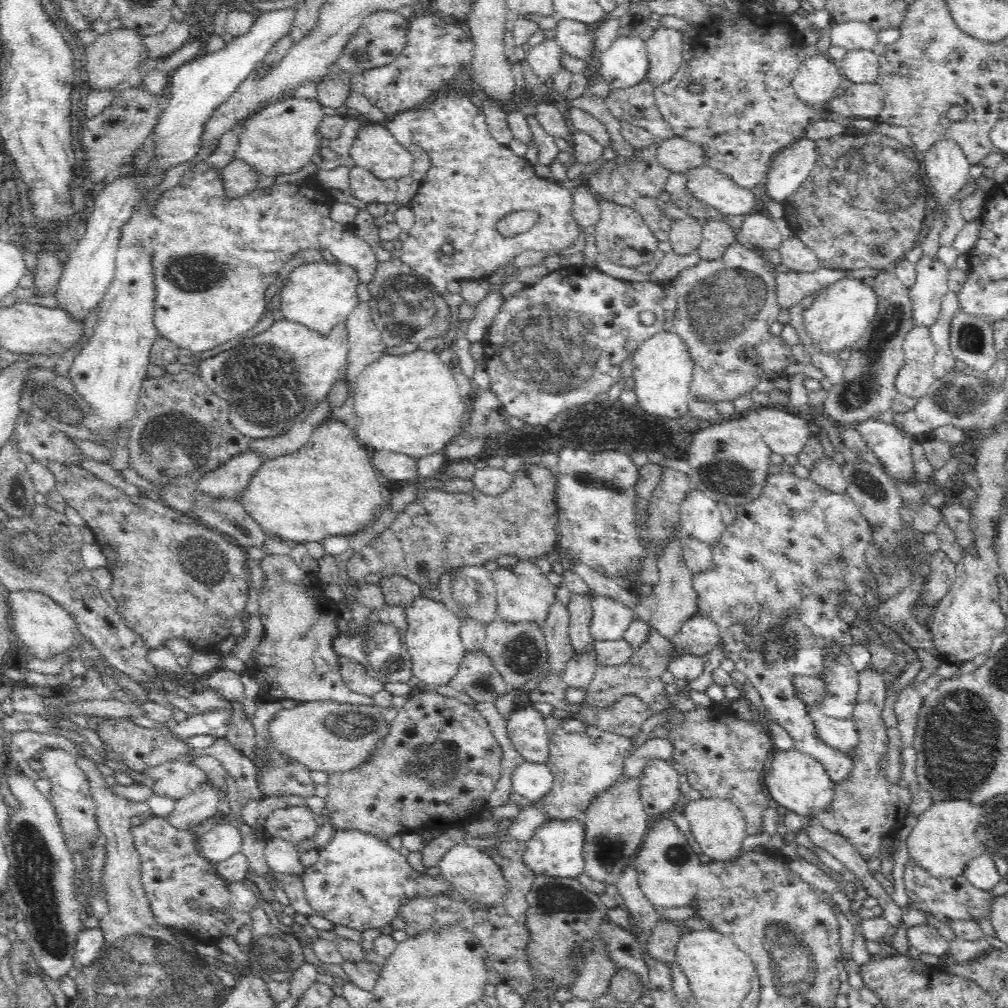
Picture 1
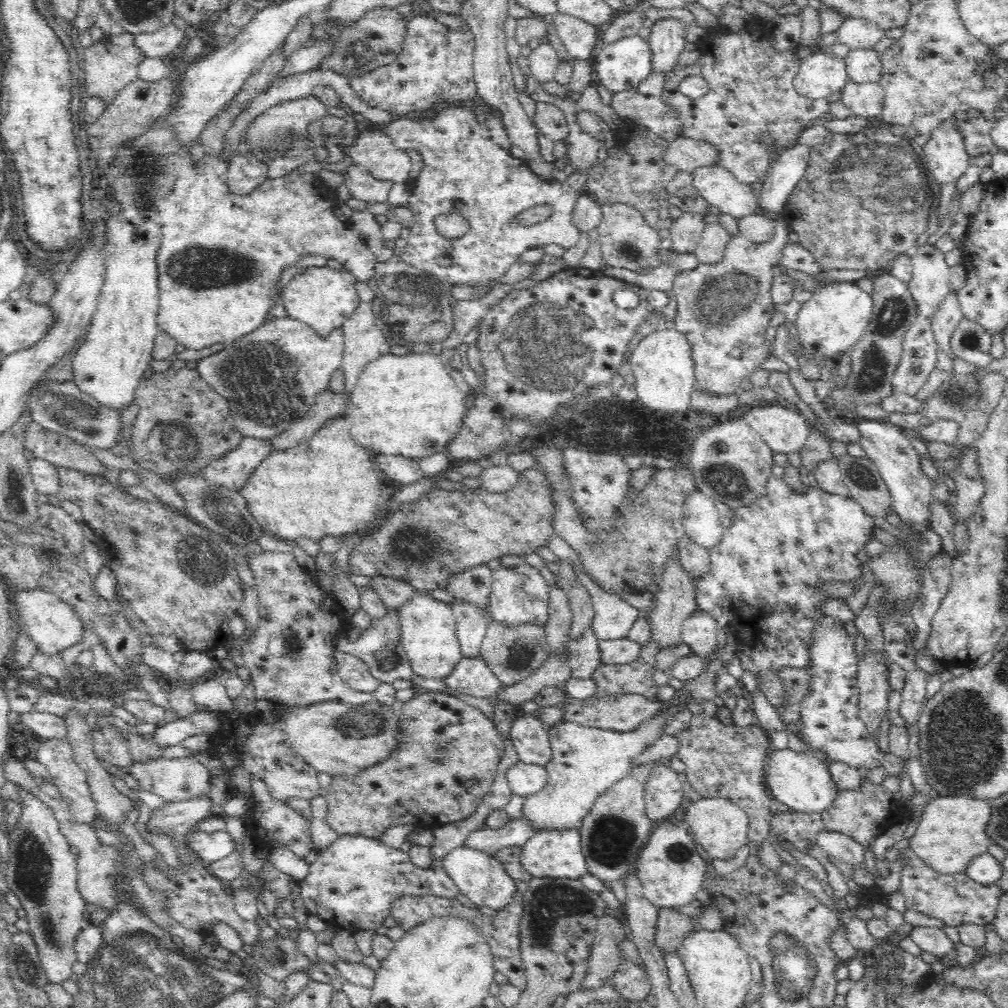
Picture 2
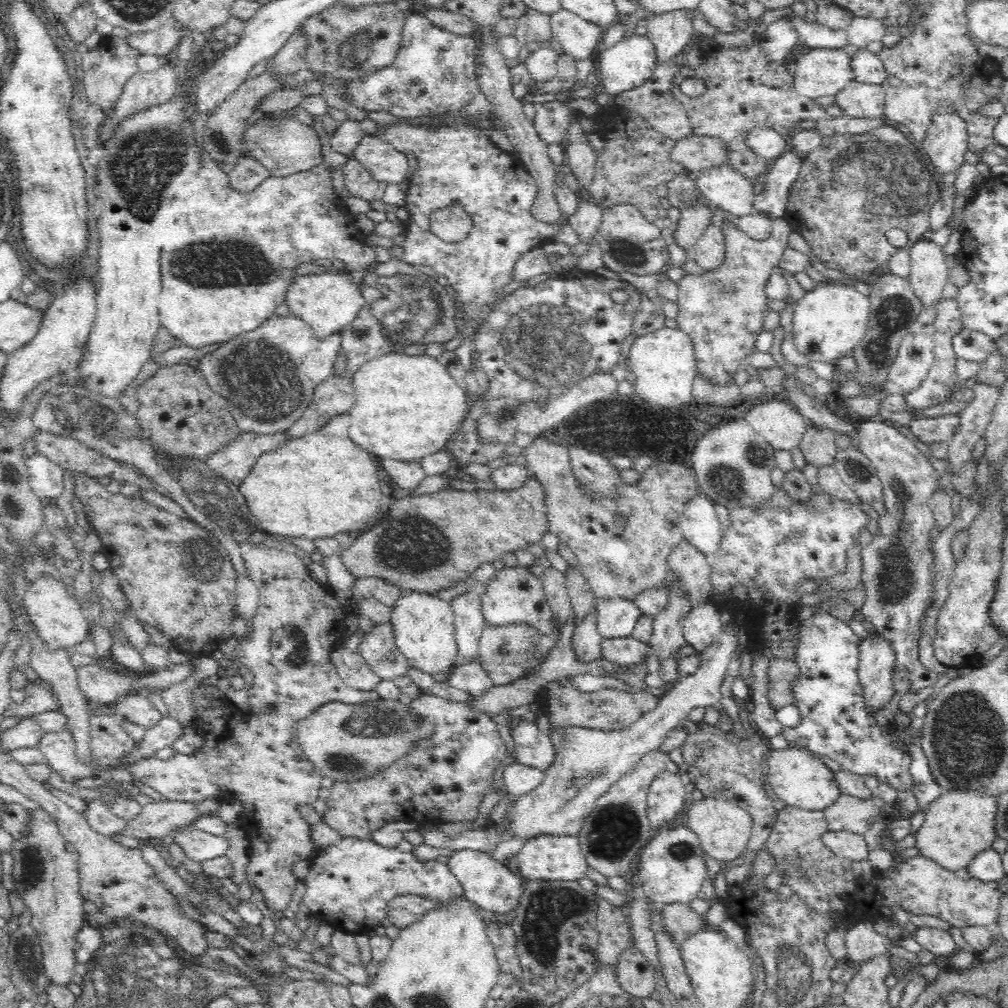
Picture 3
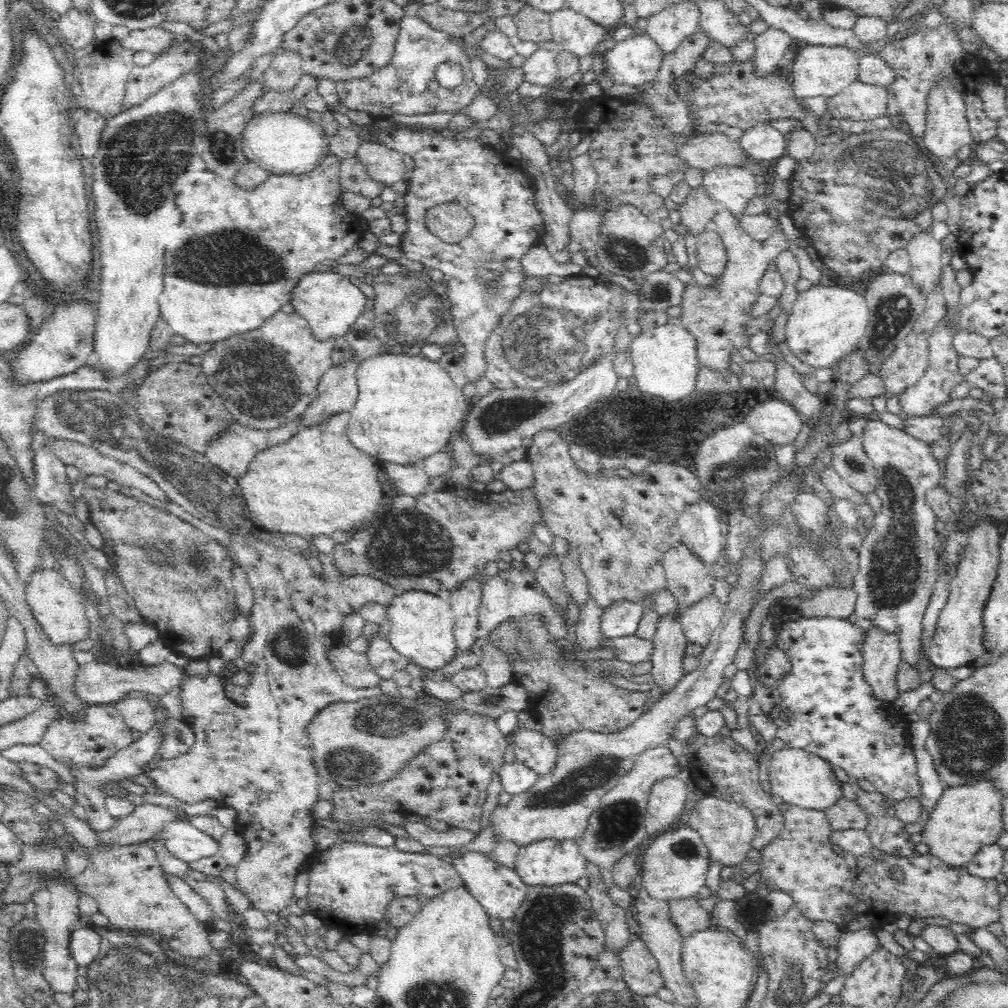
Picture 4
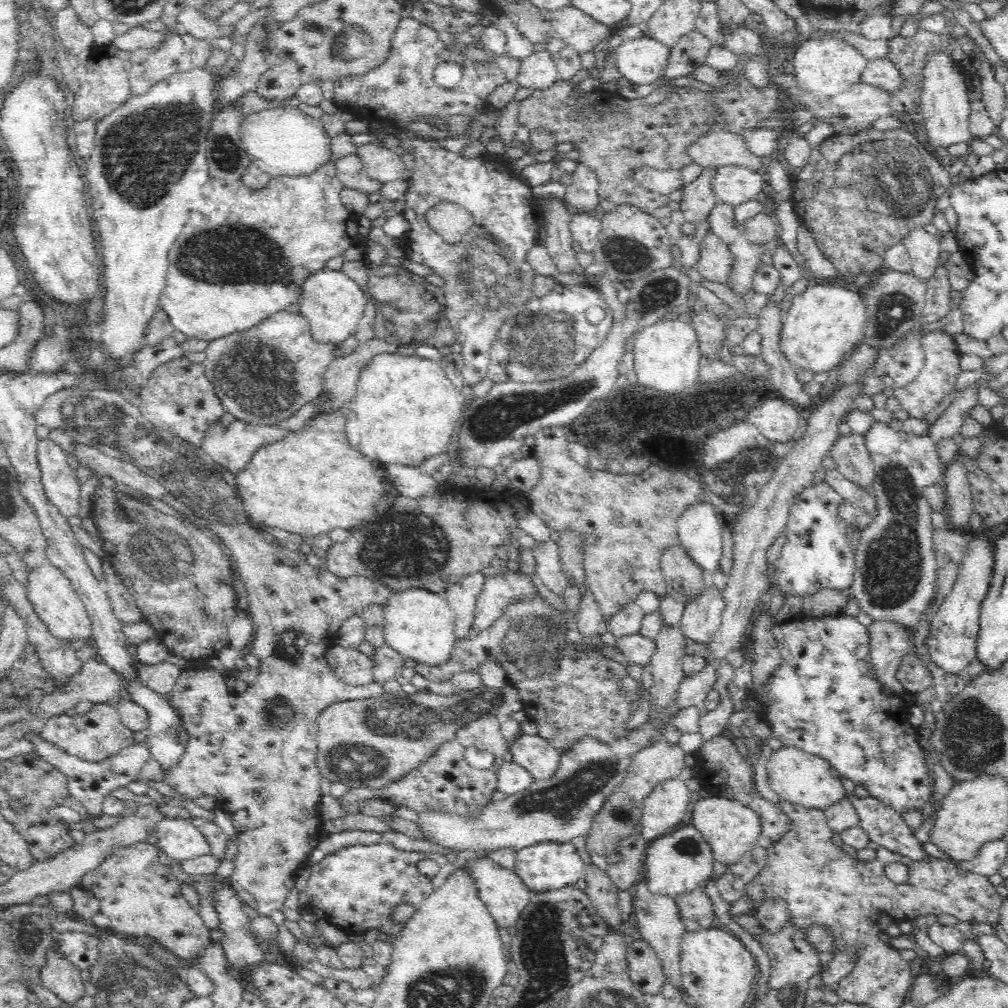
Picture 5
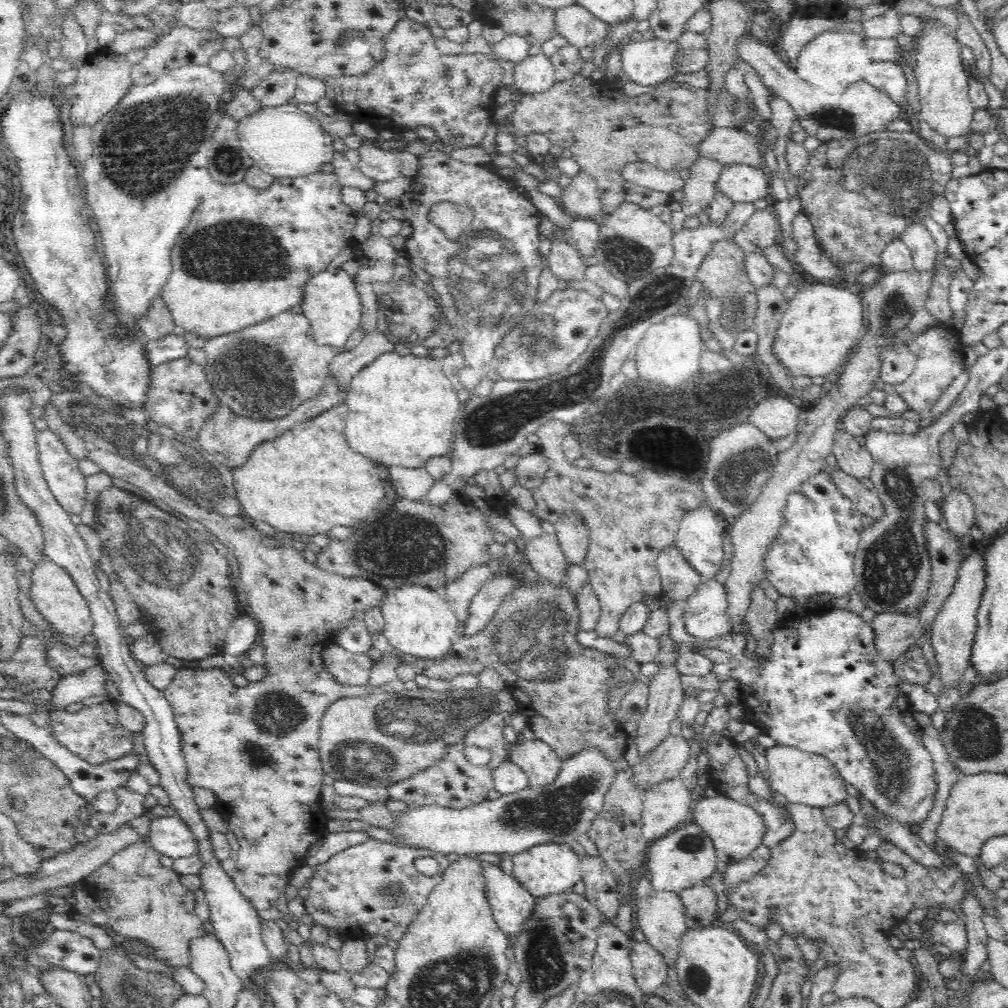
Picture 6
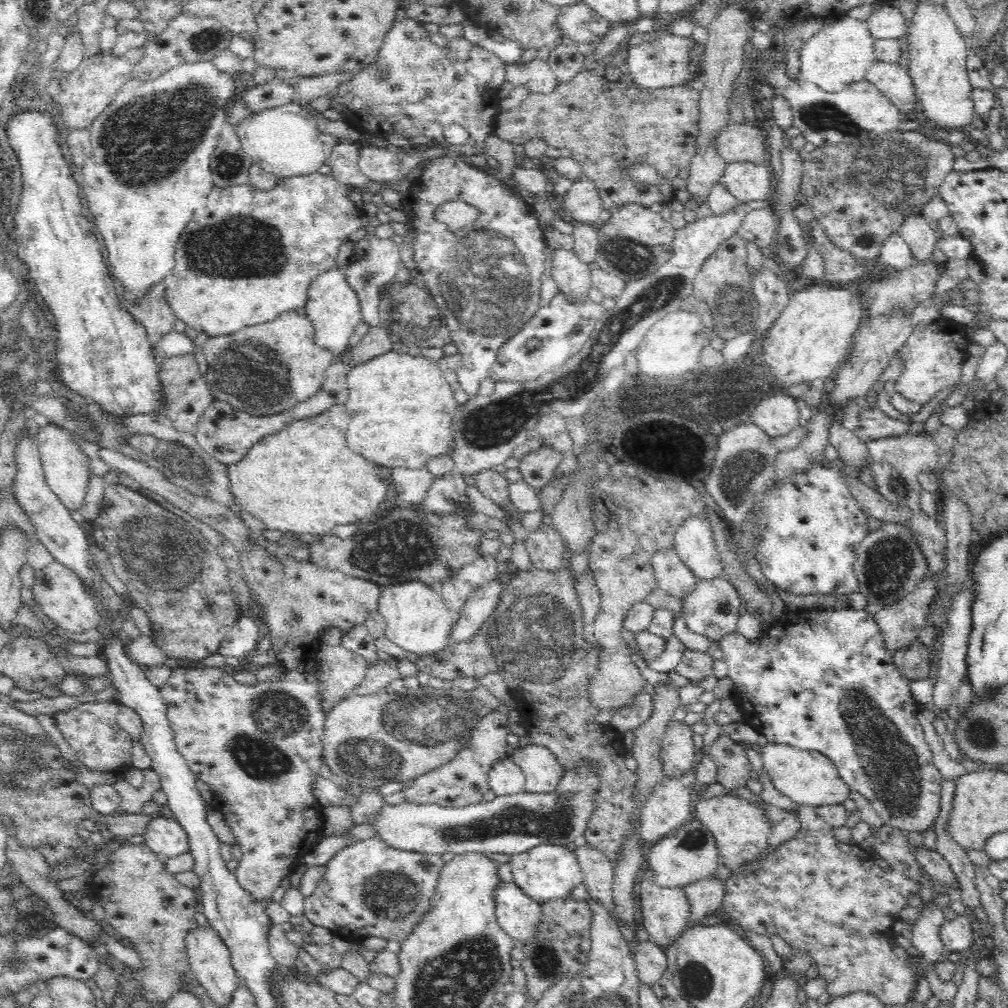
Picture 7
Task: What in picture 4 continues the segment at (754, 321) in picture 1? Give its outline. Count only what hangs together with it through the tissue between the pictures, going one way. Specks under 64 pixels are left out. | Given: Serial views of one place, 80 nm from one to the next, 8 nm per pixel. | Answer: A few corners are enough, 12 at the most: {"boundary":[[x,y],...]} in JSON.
{"boundary":[[723,207],[728,253],[717,287],[687,284],[679,319],[701,366],[730,369],[758,282],[787,248],[779,227],[752,239]]}

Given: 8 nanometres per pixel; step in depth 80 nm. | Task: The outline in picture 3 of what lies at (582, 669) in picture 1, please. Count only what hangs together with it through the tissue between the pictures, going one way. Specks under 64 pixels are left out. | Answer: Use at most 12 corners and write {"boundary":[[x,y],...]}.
{"boundary":[[598,610],[575,626],[571,647],[578,661],[601,657],[604,638]]}

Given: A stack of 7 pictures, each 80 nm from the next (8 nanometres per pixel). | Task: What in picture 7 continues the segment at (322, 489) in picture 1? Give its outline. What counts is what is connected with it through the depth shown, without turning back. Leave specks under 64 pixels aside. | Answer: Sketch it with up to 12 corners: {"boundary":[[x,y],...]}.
{"boundary":[[348,410],[289,422],[226,465],[265,529],[323,537],[372,519],[376,466]]}

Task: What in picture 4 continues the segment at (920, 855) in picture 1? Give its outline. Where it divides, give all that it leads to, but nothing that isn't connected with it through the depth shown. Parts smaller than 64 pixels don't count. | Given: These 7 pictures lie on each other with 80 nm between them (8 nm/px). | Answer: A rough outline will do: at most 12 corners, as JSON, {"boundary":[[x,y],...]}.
{"boundary":[[994,779],[946,787],[921,832],[965,867],[1005,832]]}

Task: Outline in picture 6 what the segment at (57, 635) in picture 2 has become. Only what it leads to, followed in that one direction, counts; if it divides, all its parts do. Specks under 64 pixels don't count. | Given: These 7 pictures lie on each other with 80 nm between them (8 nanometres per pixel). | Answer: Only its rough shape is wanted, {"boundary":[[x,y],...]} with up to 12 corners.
{"boundary":[[35,565],[28,596],[60,634],[92,634],[89,603],[66,569]]}

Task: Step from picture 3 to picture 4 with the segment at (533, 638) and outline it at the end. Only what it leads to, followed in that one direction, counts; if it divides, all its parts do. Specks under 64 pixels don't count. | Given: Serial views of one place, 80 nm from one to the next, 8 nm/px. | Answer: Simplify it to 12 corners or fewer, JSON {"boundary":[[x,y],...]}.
{"boundary":[[488,645],[479,664],[487,685],[513,681],[510,660]]}

